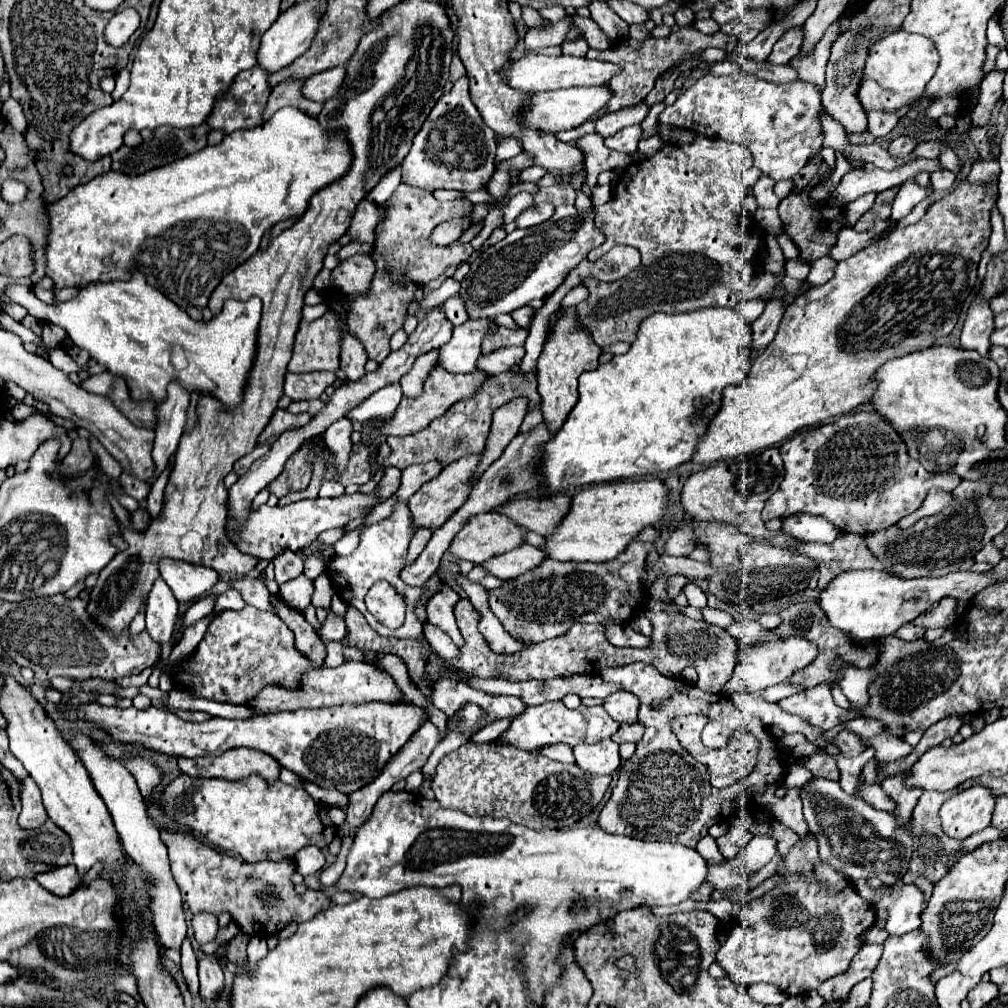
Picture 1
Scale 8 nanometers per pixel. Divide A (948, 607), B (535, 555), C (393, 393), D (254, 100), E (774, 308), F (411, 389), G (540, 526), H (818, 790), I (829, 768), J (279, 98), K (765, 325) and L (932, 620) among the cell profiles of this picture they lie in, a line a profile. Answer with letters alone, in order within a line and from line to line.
A L
B
C
D
E K
F
G
H
I
J

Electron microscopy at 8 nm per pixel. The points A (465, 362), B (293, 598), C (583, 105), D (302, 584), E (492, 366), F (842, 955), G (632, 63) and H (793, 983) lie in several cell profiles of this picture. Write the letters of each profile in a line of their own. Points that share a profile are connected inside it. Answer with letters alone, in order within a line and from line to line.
A
B D
C
E
F H
G

